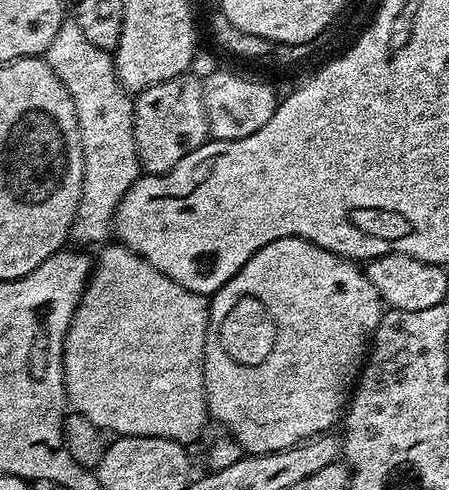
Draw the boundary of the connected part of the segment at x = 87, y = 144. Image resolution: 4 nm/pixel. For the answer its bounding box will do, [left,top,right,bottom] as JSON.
[44,20,140,248]

